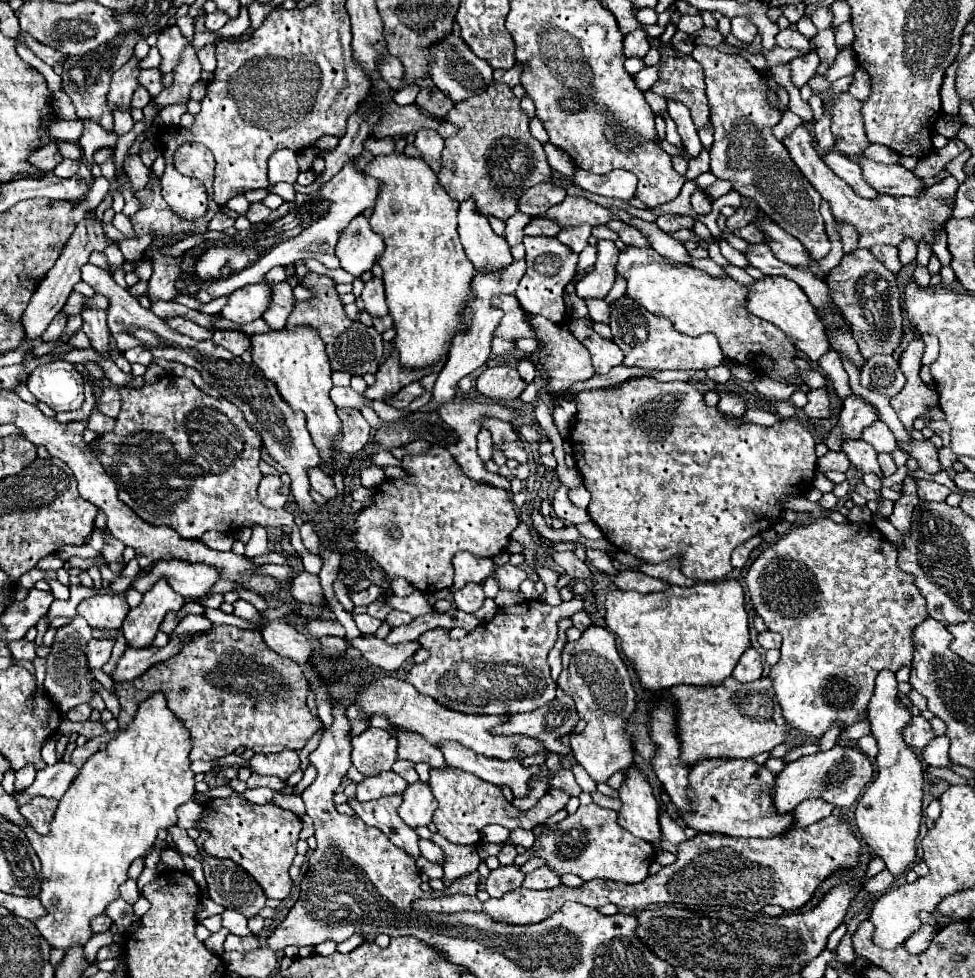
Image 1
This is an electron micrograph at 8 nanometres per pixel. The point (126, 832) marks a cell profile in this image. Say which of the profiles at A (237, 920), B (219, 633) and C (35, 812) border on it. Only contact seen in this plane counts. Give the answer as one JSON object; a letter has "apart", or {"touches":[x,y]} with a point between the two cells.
{"A":"apart","B":{"touches":[173,715]},"C":{"touches":[50,823]}}

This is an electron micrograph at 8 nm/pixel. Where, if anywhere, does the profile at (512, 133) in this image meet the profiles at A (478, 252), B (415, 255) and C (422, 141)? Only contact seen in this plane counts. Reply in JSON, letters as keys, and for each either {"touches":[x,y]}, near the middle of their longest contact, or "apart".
{"A":{"touches":[475,205]},"B":{"touches":[445,189]},"C":{"touches":[440,156]}}

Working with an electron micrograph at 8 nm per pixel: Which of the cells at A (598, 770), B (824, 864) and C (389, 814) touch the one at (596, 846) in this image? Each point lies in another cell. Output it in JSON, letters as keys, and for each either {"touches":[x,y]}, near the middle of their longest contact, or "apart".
{"A":"apart","B":{"touches":[617,881]},"C":"apart"}

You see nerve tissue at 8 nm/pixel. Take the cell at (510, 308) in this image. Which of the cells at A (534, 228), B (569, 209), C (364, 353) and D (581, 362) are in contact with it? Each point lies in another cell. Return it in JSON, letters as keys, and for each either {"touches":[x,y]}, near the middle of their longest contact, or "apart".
{"A":"apart","B":"apart","C":"apart","D":{"touches":[532,326]}}

